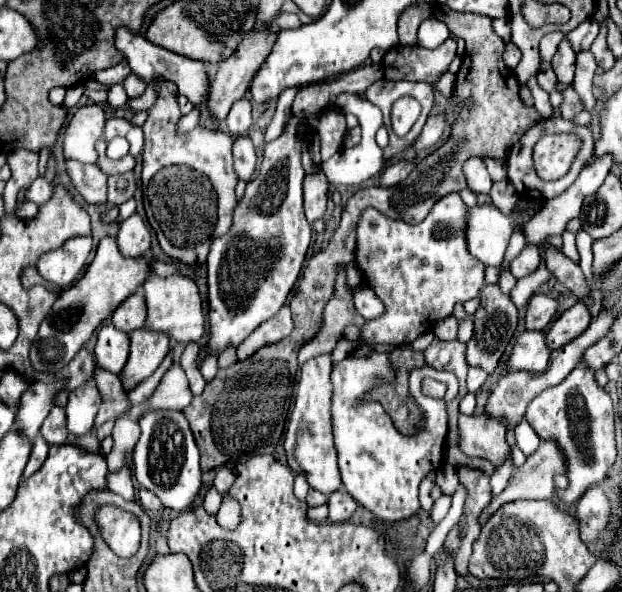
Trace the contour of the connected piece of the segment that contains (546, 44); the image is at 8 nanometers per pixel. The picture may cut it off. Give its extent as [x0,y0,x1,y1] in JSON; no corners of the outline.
[539,31,565,61]

